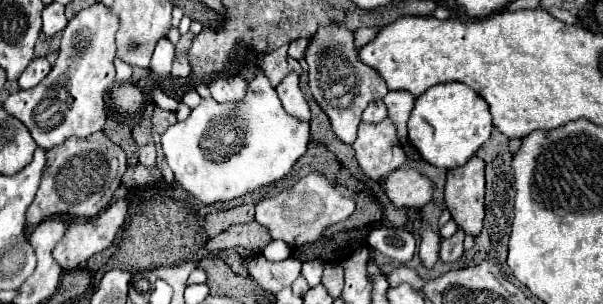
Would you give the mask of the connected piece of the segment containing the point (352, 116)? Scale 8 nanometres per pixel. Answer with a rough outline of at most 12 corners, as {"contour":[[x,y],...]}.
{"contour":[[318,28],[308,86],[336,136],[352,144],[370,102],[388,94],[358,62],[354,32]]}

